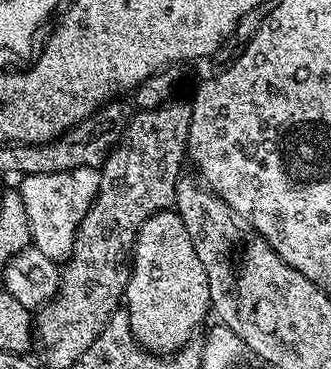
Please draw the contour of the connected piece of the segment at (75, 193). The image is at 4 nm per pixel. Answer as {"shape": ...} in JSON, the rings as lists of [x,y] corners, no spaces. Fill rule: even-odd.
{"shape":[[[76,167],[75,169],[67,169],[59,173],[26,175],[20,180],[19,190],[23,197],[23,209],[27,209],[27,221],[31,229],[32,246],[37,247],[39,253],[49,257],[53,263],[58,265],[64,264],[65,260],[69,258],[70,253],[73,252],[73,242],[75,241],[77,226],[83,221],[87,209],[91,209],[91,205],[99,193],[100,180],[100,170],[95,167]]]}

